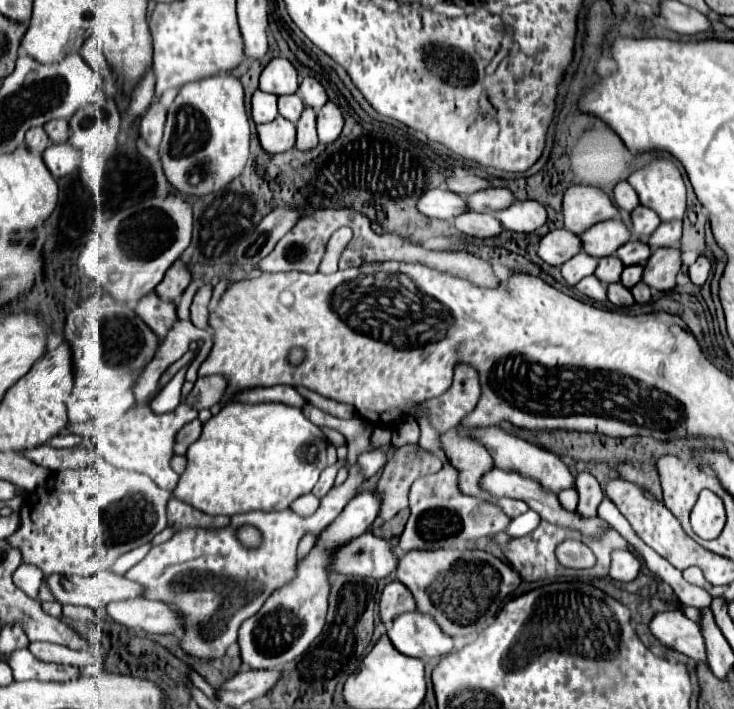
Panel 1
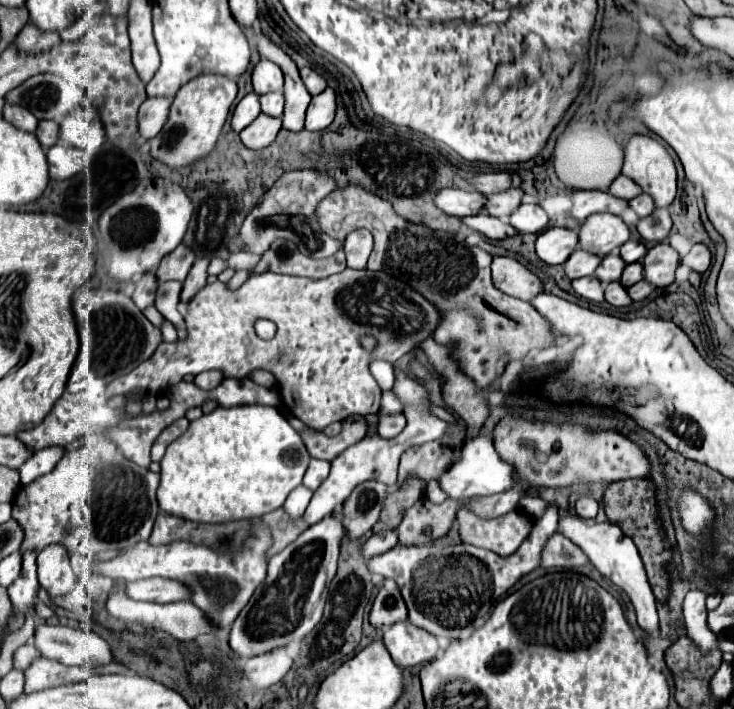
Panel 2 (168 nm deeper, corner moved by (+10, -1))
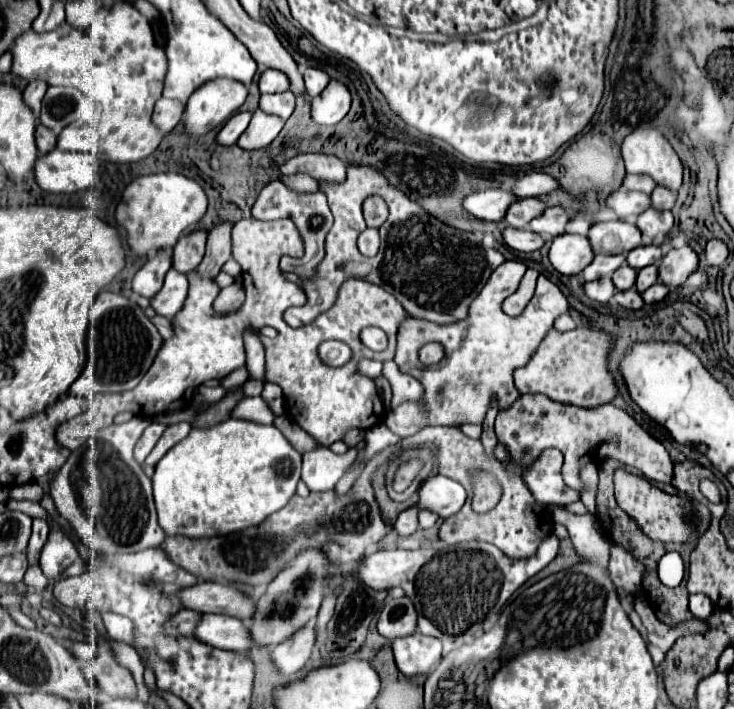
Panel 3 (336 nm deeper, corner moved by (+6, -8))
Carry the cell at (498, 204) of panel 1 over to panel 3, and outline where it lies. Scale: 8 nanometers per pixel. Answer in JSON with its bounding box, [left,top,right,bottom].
[505,198,545,228]

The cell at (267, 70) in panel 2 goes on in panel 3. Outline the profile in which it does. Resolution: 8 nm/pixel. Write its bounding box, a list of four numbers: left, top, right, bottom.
[259,68,289,94]

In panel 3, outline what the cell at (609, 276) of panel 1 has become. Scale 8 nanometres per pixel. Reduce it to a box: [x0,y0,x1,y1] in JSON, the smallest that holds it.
[613,264,637,290]

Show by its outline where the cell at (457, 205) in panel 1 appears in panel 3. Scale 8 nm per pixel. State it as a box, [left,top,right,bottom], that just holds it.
[463,190,517,222]

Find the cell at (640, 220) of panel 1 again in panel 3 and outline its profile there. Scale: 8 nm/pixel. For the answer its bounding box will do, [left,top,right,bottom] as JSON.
[651,186,677,210]

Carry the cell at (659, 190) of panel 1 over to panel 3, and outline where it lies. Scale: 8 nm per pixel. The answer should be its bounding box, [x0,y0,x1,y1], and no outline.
[621,128,683,188]

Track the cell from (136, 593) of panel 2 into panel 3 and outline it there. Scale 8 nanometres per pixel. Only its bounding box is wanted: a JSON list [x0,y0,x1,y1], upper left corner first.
[179,582,255,620]

